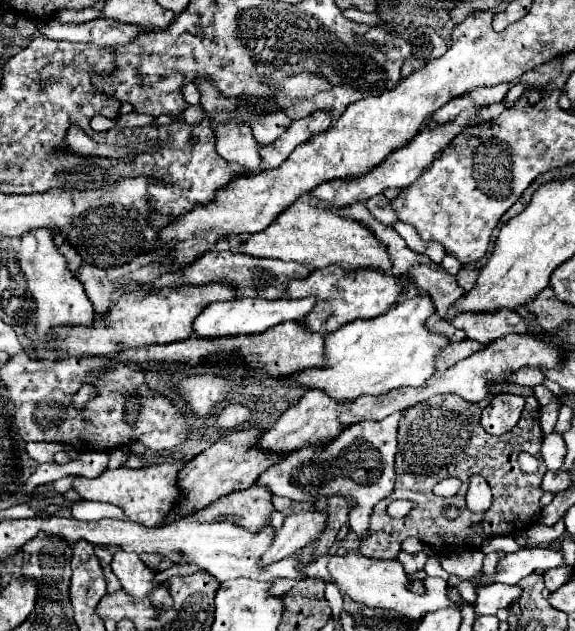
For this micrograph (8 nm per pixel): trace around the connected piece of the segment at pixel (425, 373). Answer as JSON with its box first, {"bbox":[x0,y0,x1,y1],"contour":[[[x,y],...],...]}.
{"bbox":[285,294,449,402],"contour":[[[419,294],[415,298],[409,298],[397,306],[393,306],[387,314],[381,314],[371,320],[355,320],[339,330],[325,334],[323,338],[323,354],[325,354],[325,366],[323,368],[309,368],[299,370],[297,374],[285,376],[289,386],[303,386],[303,388],[317,388],[325,390],[325,394],[333,396],[337,402],[353,402],[359,396],[381,396],[389,390],[403,388],[403,386],[421,386],[433,372],[435,372],[435,356],[449,344],[449,340],[441,334],[431,334],[425,328],[425,320],[435,312],[433,300],[427,294]]]}

